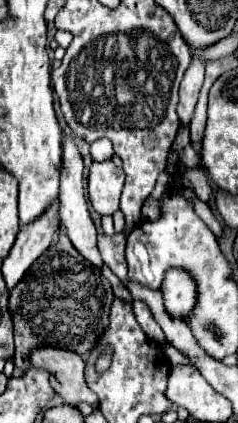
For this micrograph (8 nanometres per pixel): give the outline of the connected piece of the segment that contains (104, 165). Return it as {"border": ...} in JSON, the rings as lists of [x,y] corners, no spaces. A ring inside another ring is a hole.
{"border":[[[111,161],[93,163],[89,169],[89,201],[99,215],[113,215],[119,209],[125,173]]]}

